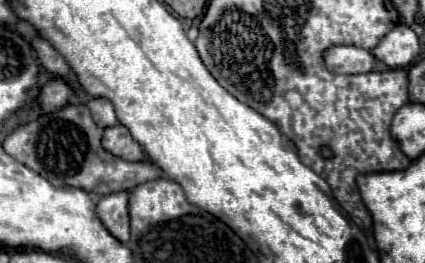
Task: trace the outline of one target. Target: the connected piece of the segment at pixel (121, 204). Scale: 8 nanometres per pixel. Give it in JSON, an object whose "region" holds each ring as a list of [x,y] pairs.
{"region":[[[116,192],[104,196],[96,204],[96,214],[100,222],[104,222],[104,228],[120,242],[128,242],[130,230],[128,230],[128,192]]]}

